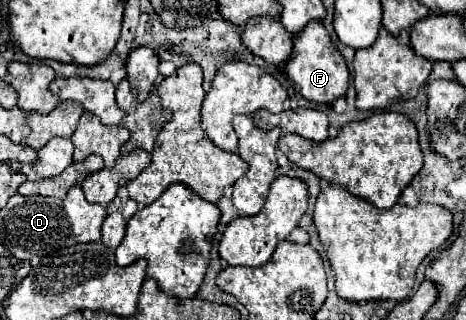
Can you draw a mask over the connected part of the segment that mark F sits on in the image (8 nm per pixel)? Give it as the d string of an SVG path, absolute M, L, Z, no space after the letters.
M310 21L298 35L292 37L292 41L294 47L286 63L286 75L290 77L298 93L302 93L302 97L308 101L318 101L318 103L332 103L334 99L342 97L348 89L350 71L346 67L344 57L334 47L324 25L320 21Z

